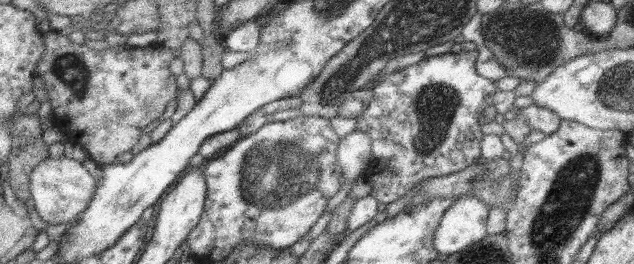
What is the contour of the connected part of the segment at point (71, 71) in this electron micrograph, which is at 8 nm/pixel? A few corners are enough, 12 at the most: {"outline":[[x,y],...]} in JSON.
{"outline":[[42,33],[53,125],[102,168],[177,85],[173,50]]}

